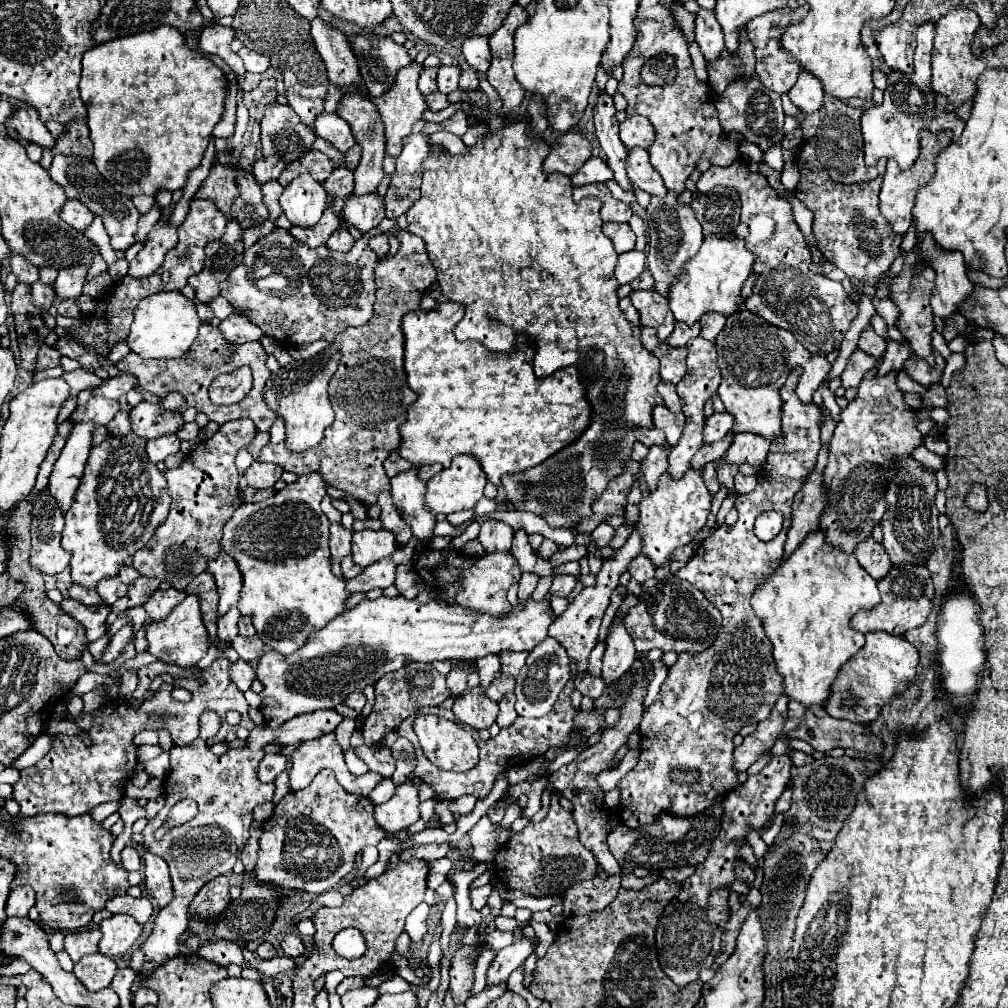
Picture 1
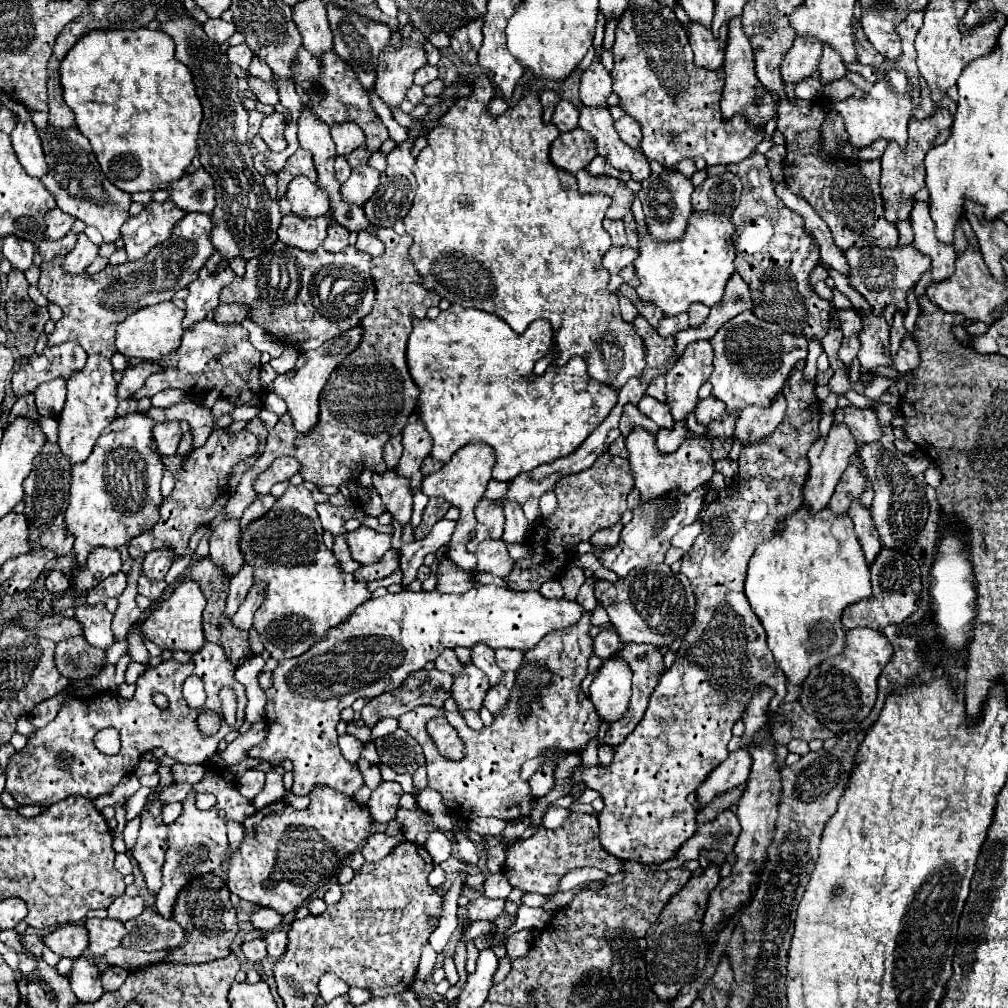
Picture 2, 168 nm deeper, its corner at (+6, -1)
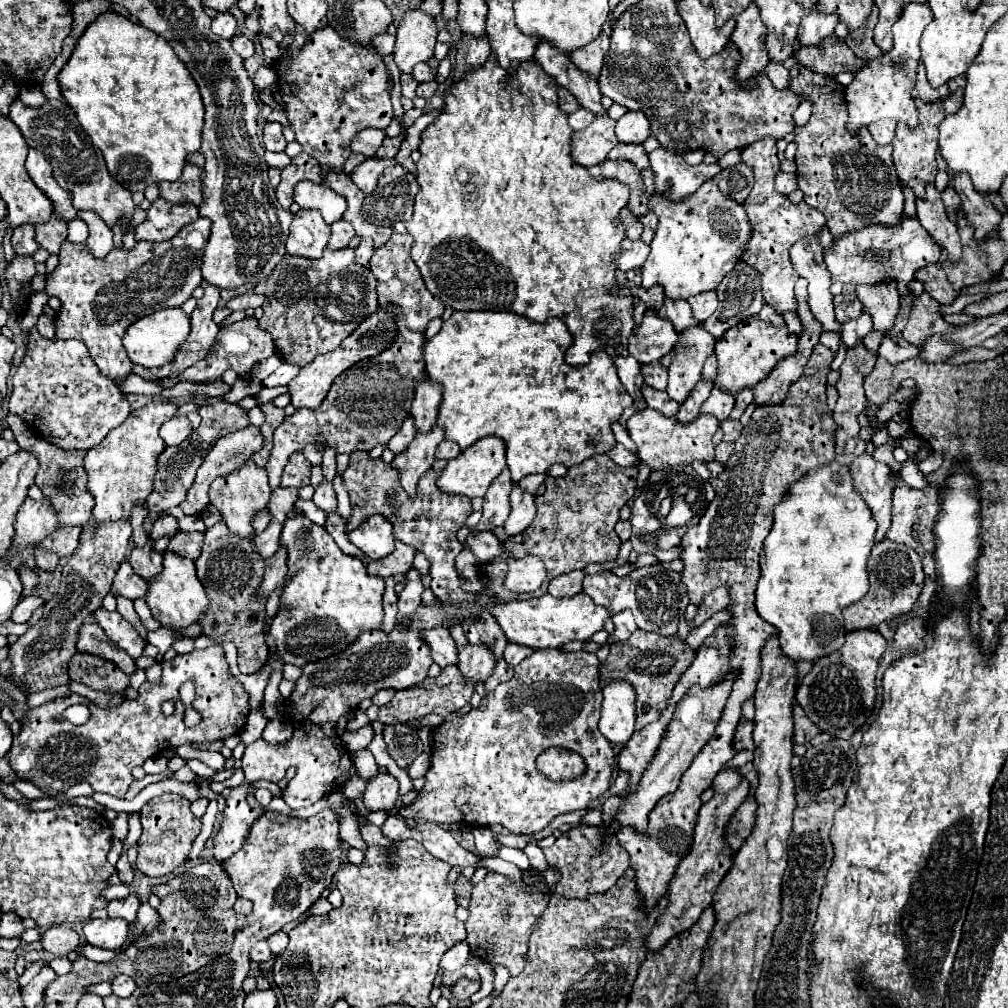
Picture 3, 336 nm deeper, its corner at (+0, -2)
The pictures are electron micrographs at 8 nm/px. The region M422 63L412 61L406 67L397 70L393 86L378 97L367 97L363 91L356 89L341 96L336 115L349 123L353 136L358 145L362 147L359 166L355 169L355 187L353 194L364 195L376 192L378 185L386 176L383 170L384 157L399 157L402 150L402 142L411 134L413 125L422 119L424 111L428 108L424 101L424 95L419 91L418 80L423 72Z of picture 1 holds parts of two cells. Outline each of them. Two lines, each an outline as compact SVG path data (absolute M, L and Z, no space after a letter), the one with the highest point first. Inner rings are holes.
M413 60L406 67L401 67L401 69L397 70L396 79L394 79L393 86L389 90L385 91L381 96L372 98L385 125L387 156L393 158L399 157L403 139L411 134L411 127L422 119L424 111L428 108L424 101L424 95L418 88L419 76L421 76L423 69L424 66L422 63Z
M359 89L352 90L341 96L336 115L349 123L353 136L357 139L358 145L362 147L359 166L354 172L355 187L353 194L364 195L376 192L378 185L386 176L382 165L386 156L385 125L381 120L381 114L379 114L376 103L374 103L372 97L363 95L363 91Z

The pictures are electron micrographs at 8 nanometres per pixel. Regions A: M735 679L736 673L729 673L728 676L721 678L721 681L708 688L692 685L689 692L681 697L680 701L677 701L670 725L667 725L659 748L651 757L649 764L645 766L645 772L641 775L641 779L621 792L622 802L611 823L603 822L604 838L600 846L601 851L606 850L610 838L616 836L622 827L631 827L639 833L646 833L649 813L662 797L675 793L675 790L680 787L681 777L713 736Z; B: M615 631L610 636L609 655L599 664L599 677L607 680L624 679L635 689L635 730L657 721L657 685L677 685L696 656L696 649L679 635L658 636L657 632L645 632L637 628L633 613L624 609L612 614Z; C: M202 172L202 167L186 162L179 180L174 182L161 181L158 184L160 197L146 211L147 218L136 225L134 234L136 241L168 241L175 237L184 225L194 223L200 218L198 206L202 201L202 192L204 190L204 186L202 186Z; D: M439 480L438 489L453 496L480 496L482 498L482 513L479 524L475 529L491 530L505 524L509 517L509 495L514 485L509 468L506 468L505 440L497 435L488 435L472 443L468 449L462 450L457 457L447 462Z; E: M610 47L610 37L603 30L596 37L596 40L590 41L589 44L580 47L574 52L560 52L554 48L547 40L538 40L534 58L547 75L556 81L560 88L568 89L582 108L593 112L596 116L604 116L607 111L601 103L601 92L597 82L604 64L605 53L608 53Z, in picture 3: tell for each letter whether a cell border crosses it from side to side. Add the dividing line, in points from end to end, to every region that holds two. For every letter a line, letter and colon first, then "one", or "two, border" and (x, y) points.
A: one
B: two, border (638, 628), (626, 639), (610, 643)
C: two, border (160, 197), (171, 203), (189, 202), (197, 206)
D: two, border (506, 468), (490, 483), (485, 494), (481, 497)
E: two, border (570, 52), (570, 60), (596, 80)

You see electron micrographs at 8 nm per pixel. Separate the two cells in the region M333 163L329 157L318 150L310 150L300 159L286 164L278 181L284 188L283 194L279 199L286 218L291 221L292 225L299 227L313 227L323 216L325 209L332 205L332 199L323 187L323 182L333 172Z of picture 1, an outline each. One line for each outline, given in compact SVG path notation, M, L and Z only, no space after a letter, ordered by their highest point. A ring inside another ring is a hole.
M310 150L300 159L286 164L285 169L282 171L278 181L284 188L299 175L309 174L315 181L323 184L327 177L333 172L333 163L329 157L318 150Z
M309 174L295 177L284 187L279 202L292 225L305 228L319 222L325 209L332 205L332 199L323 184Z

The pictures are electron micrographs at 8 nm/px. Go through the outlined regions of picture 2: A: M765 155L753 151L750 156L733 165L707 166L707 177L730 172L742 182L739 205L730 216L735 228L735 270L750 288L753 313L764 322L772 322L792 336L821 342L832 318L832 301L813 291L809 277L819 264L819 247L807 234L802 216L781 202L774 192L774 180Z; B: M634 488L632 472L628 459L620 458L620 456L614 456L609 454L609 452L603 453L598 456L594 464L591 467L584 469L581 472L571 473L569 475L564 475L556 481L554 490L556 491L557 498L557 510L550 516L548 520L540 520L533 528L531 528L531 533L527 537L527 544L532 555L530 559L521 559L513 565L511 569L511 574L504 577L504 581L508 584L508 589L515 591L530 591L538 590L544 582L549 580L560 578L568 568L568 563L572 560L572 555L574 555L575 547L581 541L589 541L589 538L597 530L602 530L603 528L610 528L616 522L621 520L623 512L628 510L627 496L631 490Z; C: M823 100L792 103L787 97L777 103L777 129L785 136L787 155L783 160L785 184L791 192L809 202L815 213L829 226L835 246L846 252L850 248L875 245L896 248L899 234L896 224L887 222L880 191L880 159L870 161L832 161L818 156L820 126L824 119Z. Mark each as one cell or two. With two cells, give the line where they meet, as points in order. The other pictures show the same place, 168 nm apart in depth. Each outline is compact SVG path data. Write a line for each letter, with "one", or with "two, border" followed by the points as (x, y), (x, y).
A: one
B: one
C: one

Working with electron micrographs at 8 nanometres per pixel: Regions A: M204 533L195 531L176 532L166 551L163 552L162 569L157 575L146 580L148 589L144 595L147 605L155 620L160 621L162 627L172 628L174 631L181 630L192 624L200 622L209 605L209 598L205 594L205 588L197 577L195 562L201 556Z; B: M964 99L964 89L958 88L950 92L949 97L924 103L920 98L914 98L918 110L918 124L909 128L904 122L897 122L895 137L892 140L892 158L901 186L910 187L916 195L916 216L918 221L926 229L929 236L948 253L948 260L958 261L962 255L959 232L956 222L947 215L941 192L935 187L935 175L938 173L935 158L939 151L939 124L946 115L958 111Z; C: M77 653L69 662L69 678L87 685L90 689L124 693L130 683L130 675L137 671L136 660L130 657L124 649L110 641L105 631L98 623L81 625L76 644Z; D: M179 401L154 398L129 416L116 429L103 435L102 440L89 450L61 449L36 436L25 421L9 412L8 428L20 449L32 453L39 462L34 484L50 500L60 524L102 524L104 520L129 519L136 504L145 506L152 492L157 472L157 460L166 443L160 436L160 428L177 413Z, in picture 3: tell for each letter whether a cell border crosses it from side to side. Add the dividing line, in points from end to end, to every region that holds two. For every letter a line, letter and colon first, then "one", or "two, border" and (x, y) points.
A: two, border (167, 549), (188, 557), (193, 561)
B: two, border (934, 182), (929, 182), (925, 186), (922, 195), (916, 198)
C: two, border (78, 652), (87, 652), (110, 660), (129, 676)
D: two, border (87, 450), (83, 458), (83, 468), (87, 478), (85, 487), (93, 498), (91, 520)

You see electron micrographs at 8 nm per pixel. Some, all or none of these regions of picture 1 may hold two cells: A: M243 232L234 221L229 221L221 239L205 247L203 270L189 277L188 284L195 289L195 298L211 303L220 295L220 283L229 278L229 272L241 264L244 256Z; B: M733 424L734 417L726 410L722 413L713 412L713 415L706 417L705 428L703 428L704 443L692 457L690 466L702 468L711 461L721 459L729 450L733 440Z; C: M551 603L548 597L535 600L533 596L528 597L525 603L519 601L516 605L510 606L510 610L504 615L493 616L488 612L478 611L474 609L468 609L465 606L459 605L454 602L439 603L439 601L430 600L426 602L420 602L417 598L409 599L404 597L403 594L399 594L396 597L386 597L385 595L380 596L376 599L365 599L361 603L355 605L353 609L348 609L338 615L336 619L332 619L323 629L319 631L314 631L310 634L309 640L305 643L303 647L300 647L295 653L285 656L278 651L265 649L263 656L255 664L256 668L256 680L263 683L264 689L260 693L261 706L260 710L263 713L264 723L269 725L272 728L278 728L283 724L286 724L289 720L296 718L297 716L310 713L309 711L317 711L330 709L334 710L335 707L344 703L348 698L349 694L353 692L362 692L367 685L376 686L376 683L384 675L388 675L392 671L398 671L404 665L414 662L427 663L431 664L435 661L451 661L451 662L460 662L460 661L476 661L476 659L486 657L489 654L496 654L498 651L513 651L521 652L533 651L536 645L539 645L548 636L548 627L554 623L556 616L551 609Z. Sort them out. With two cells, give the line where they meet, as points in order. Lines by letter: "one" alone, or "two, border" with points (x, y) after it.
A: one
B: two, border (731, 430), (717, 440), (704, 443)
C: one

